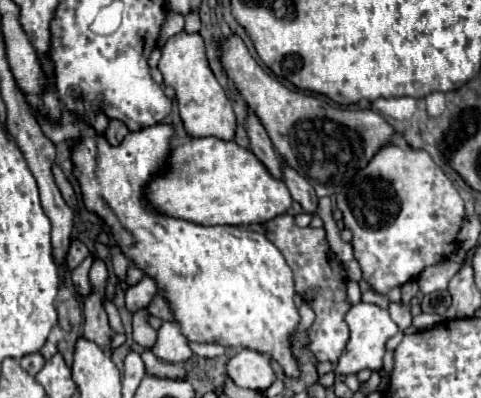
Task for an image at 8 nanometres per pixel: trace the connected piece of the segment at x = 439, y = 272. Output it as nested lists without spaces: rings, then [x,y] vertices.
[[[451,260],[442,261],[438,265],[426,267],[420,275],[418,275],[418,287],[424,295],[434,293],[434,291],[442,291],[448,287],[451,278],[459,271],[461,265]]]

